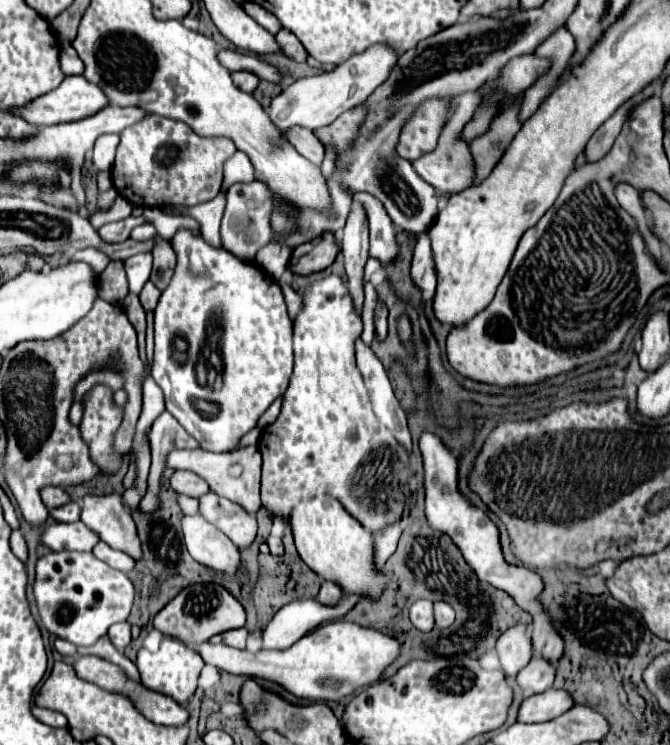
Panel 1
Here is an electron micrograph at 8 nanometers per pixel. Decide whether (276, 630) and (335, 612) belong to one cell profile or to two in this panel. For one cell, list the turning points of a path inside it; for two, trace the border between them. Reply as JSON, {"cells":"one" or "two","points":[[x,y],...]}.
{"cells":"one","points":[[305,615]]}

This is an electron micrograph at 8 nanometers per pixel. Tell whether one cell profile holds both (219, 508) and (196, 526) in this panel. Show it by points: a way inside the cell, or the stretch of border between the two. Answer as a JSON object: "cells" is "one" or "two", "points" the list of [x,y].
{"cells":"two","points":[[199,513],[208,522],[211,522],[216,528],[224,532],[240,550]]}

